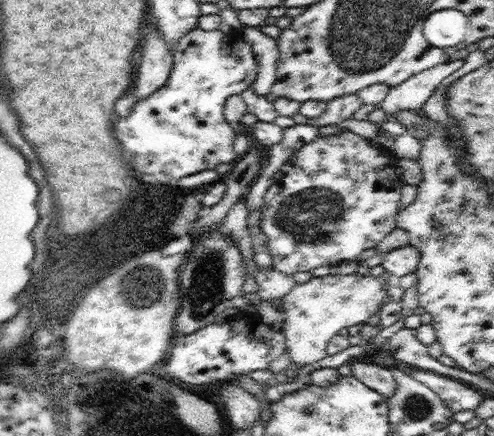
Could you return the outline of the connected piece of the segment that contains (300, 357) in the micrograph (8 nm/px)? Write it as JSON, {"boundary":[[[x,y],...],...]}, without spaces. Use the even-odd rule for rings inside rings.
{"boundary":[[[321,276],[309,278],[303,284],[297,284],[281,300],[273,302],[279,312],[283,312],[283,330],[285,346],[291,360],[299,366],[317,362],[327,356],[327,342],[341,328],[361,324],[383,306],[387,290],[381,288],[383,278],[375,276]]]}

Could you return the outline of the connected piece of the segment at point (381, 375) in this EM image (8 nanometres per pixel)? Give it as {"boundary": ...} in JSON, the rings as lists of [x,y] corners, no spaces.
{"boundary":[[[361,358],[351,360],[349,366],[351,366],[353,376],[355,376],[359,382],[363,382],[363,384],[367,384],[369,388],[377,390],[377,392],[383,394],[385,398],[393,396],[393,392],[395,392],[395,388],[397,388],[397,382],[395,382],[395,378],[393,378],[393,374],[391,374],[389,368],[383,368],[383,366],[379,366],[379,364],[373,364],[373,362],[367,362],[367,360],[361,360]]]}

